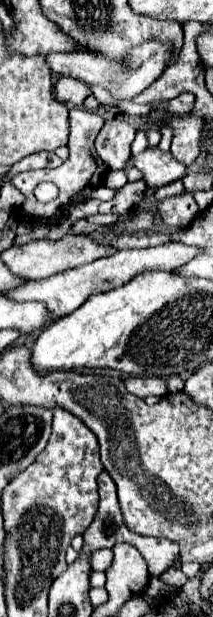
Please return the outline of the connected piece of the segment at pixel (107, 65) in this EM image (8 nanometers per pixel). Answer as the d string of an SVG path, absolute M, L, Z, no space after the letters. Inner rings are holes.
M153 38L153 42L143 42L141 46L135 46L129 50L129 54L119 60L119 58L105 58L105 54L47 54L49 66L53 72L77 78L85 84L97 84L105 88L111 98L115 100L115 106L123 100L131 100L139 96L145 88L149 88L165 70L169 56L173 48L169 48L169 42L161 42Z

